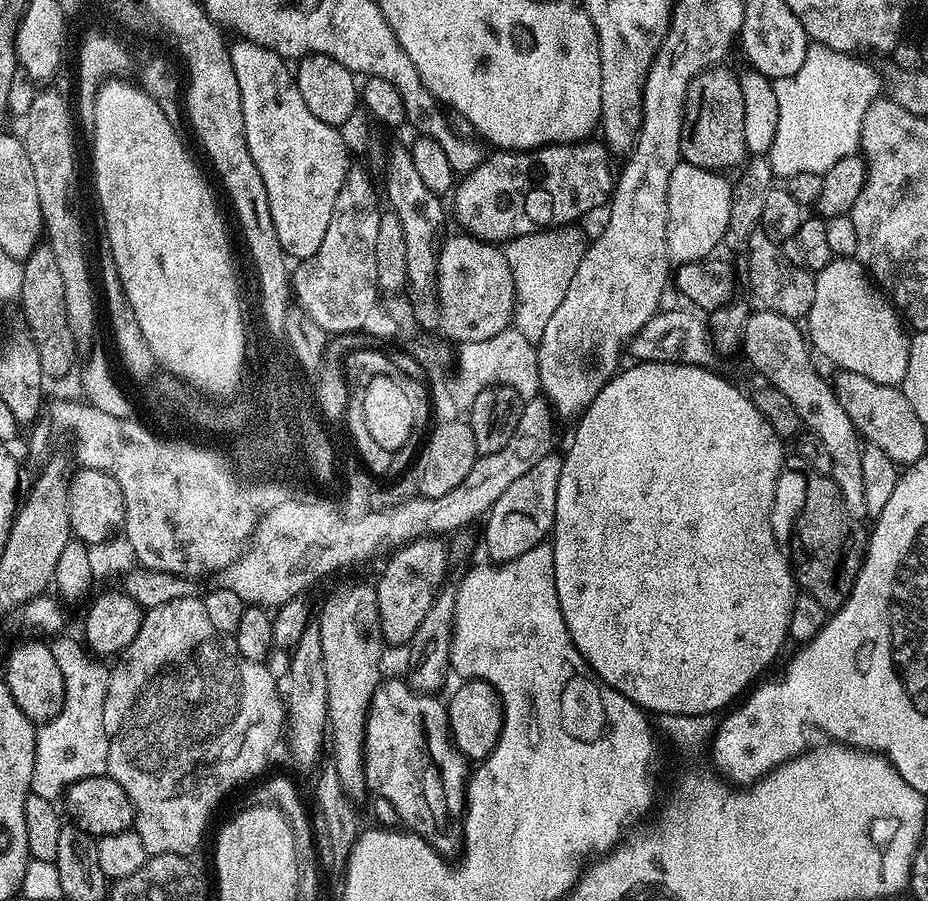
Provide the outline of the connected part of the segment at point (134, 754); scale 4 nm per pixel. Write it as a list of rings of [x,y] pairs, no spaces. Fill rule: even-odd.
[[[195,595],[174,598],[162,606],[154,606],[144,612],[144,621],[140,623],[138,634],[124,647],[115,661],[116,669],[112,677],[106,680],[108,693],[106,694],[106,706],[104,707],[104,725],[106,726],[106,738],[108,739],[108,771],[126,794],[132,803],[134,817],[134,830],[138,838],[142,838],[142,846],[149,856],[158,854],[174,854],[185,858],[191,857],[191,852],[200,844],[204,836],[204,827],[212,816],[212,811],[220,804],[220,799],[231,788],[252,780],[268,764],[268,755],[276,743],[281,743],[282,727],[286,720],[286,712],[282,705],[282,692],[276,689],[277,677],[270,674],[267,663],[258,660],[247,660],[237,650],[235,643],[226,638],[225,633],[214,630],[210,618],[206,618],[203,599]]]

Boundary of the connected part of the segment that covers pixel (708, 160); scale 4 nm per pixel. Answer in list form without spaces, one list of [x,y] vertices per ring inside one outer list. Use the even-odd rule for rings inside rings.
[[[725,66],[704,68],[690,82],[684,99],[684,121],[680,155],[683,163],[713,170],[725,170],[746,157],[743,140],[743,96],[740,76]]]

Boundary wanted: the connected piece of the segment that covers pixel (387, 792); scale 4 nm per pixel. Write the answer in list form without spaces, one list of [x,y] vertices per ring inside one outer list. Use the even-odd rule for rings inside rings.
[[[404,678],[387,680],[377,684],[368,706],[368,729],[364,732],[365,785],[391,802],[405,829],[422,836],[441,856],[452,858],[465,843],[469,761],[452,742],[448,710],[439,695],[415,692]]]

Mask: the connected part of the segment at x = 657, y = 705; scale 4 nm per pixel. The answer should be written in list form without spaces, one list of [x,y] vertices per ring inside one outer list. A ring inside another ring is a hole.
[[[636,362],[633,365],[624,373],[621,371],[613,375],[592,399],[592,405],[584,409],[578,420],[580,432],[573,434],[572,445],[568,452],[563,453],[564,465],[558,478],[556,524],[550,533],[556,593],[562,618],[566,618],[566,630],[570,630],[570,638],[578,654],[582,654],[602,682],[649,713],[661,712],[665,718],[704,718],[700,716],[716,712],[719,708],[727,709],[733,702],[739,701],[765,675],[763,672],[775,662],[784,640],[789,639],[790,610],[798,595],[798,585],[793,565],[785,549],[775,541],[770,526],[775,486],[780,473],[786,468],[785,445],[751,399],[743,396],[730,381],[715,376],[715,371],[693,364]]]

